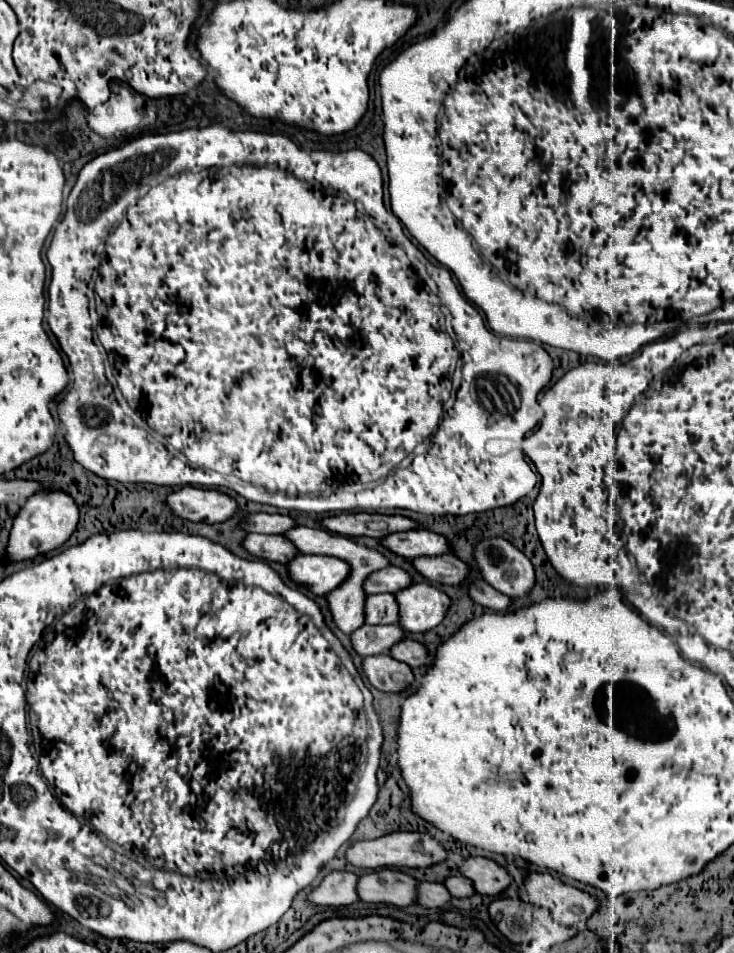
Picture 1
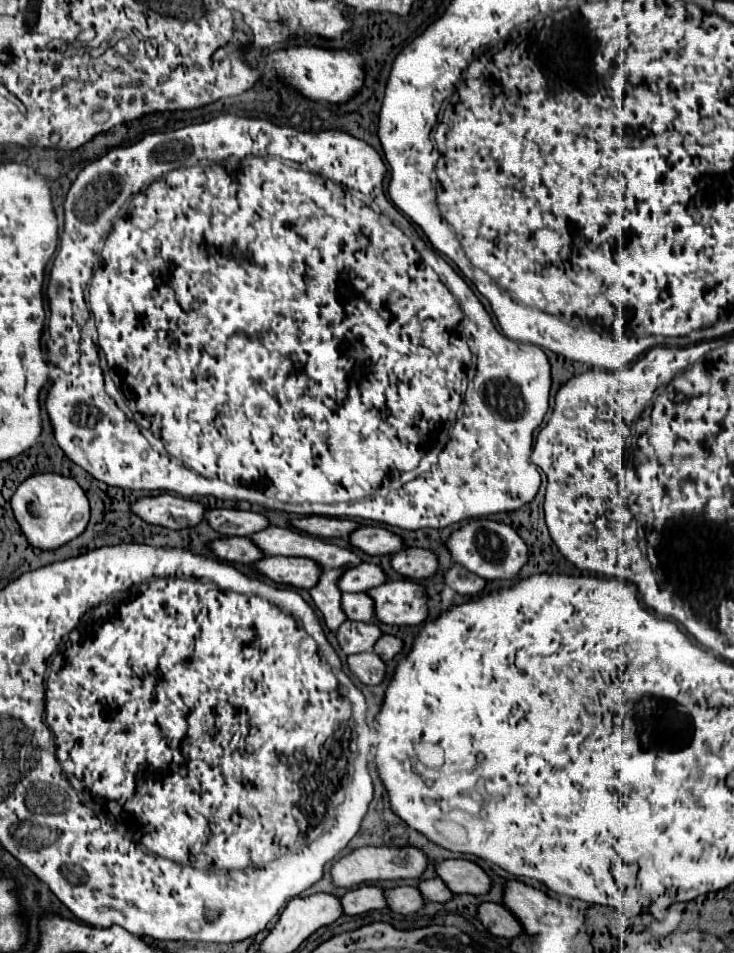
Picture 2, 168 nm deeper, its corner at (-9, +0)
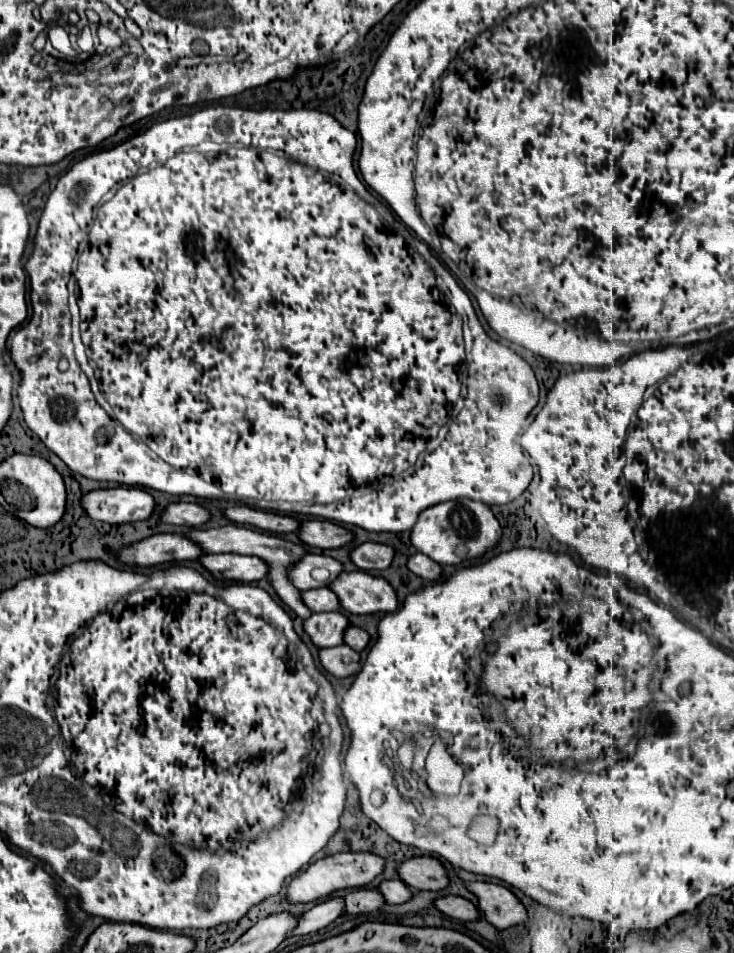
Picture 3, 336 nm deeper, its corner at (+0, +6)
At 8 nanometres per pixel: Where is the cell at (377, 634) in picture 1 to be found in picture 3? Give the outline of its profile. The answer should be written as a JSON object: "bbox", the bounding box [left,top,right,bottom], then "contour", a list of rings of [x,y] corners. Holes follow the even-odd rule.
{"bbox":[304,612,350,648],"contour":[[[342,612],[312,614],[312,618],[304,622],[304,630],[312,638],[312,642],[320,648],[344,644],[344,632],[348,626],[350,626],[350,620]]]}

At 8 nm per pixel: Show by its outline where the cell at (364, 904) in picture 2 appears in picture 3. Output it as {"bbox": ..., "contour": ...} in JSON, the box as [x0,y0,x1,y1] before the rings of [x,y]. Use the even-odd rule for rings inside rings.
{"bbox":[292,898,344,934],"contour":[[[328,898],[324,902],[318,902],[312,910],[304,912],[300,918],[300,926],[296,928],[296,932],[292,934],[308,934],[308,932],[316,932],[324,926],[328,926],[330,922],[334,922],[338,916],[344,914],[344,898]]]}

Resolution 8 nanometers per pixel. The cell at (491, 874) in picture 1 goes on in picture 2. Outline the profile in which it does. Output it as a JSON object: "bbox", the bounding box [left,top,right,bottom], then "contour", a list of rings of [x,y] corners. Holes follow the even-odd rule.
{"bbox":[435,860,489,894],"contour":[[[443,860],[435,864],[435,872],[453,894],[489,892],[489,876],[469,860]]]}

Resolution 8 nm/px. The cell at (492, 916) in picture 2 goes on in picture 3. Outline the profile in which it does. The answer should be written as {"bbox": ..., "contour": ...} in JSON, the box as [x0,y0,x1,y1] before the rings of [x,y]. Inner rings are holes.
{"bbox":[436,896,484,922],"contour":[[[444,896],[436,900],[436,908],[442,910],[444,914],[464,920],[464,922],[472,922],[472,920],[480,920],[484,918],[484,914],[480,912],[478,906],[474,906],[468,898],[462,896]]]}

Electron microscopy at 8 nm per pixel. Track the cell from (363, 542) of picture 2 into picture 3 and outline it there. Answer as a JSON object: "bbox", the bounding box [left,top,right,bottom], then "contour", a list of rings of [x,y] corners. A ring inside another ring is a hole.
{"bbox":[300,520,354,548],"contour":[[[306,520],[300,528],[300,540],[306,546],[342,548],[348,546],[354,540],[354,536],[350,530],[330,520]]]}

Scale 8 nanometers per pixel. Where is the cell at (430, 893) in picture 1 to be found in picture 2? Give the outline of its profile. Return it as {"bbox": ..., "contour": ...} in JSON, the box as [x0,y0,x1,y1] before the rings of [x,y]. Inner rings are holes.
{"bbox":[385,886,425,914],"contour":[[[397,886],[391,890],[385,890],[385,902],[387,906],[397,914],[413,914],[417,912],[425,900],[421,898],[421,892],[413,886]]]}

